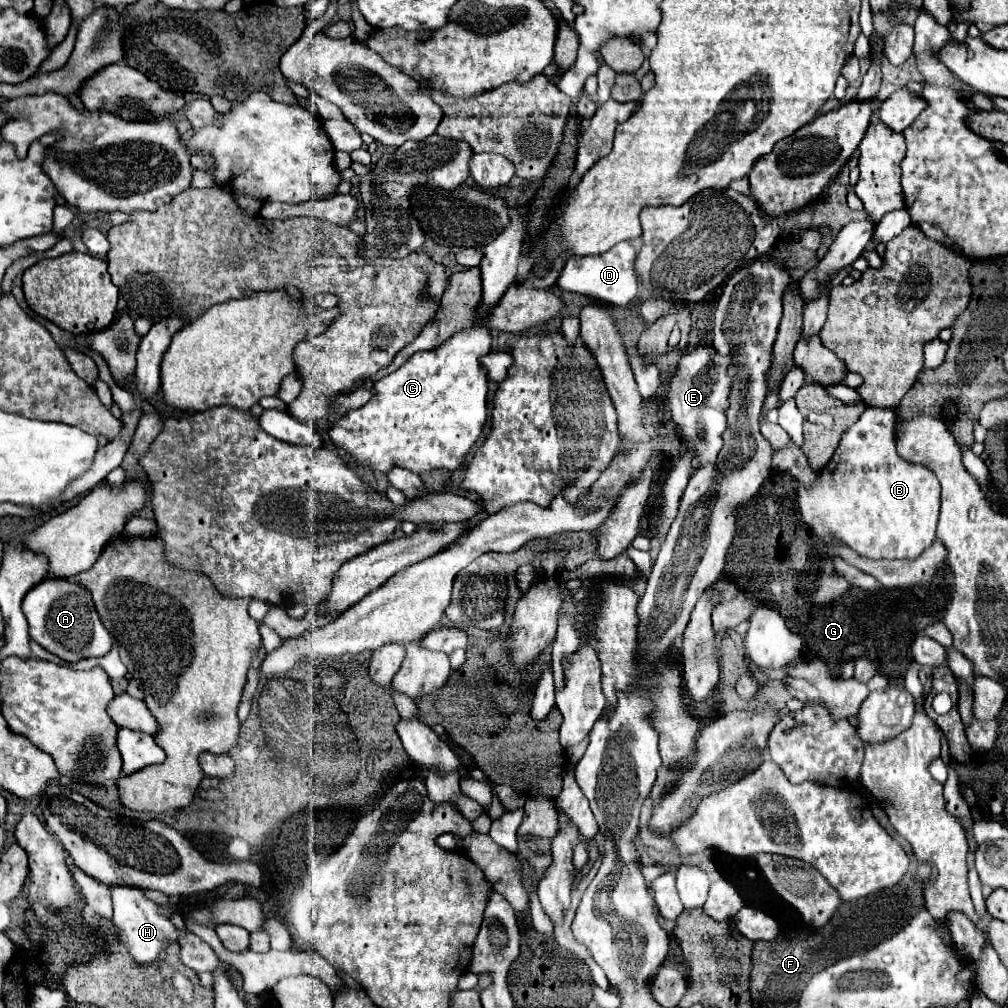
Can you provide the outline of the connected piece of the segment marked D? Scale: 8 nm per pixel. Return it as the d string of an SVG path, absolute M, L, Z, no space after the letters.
M631 240L615 244L609 252L597 254L597 256L571 256L569 254L559 278L559 288L577 292L577 294L583 294L607 304L625 306L637 296L639 280L637 280L637 274L633 272L633 260L635 260L635 248Z

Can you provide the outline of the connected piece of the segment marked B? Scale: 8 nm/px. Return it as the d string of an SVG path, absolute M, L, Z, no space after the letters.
M867 408L861 418L857 420L857 424L853 424L853 428L849 428L845 432L845 436L841 438L841 444L837 446L833 458L829 460L829 464L819 472L819 478L811 484L811 488L797 488L797 500L799 500L799 510L801 510L801 518L803 522L811 528L811 532L815 532L817 536L821 536L825 542L831 542L833 538L841 540L843 544L847 544L849 548L853 548L857 554L865 556L865 558L873 558L873 560L881 560L881 558L917 558L933 540L935 540L935 528L937 528L937 520L939 520L939 482L937 478L933 478L933 472L929 472L929 468L925 466L915 466L915 464L909 464L905 462L897 450L895 450L895 420L897 420L897 414L895 414L895 408Z

